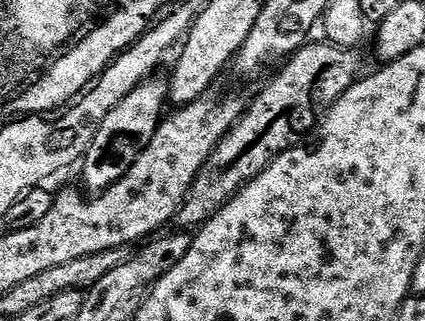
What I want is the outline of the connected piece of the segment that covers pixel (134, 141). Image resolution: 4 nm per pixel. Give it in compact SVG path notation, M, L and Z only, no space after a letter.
M150 78L142 80L109 111L107 118L97 127L97 133L93 135L93 141L89 144L88 150L80 165L81 176L85 179L85 184L90 188L90 193L96 194L106 192L127 170L131 170L133 163L143 154L143 150L155 138L157 128L161 125L163 117L166 115L167 101L169 100L168 79Z

